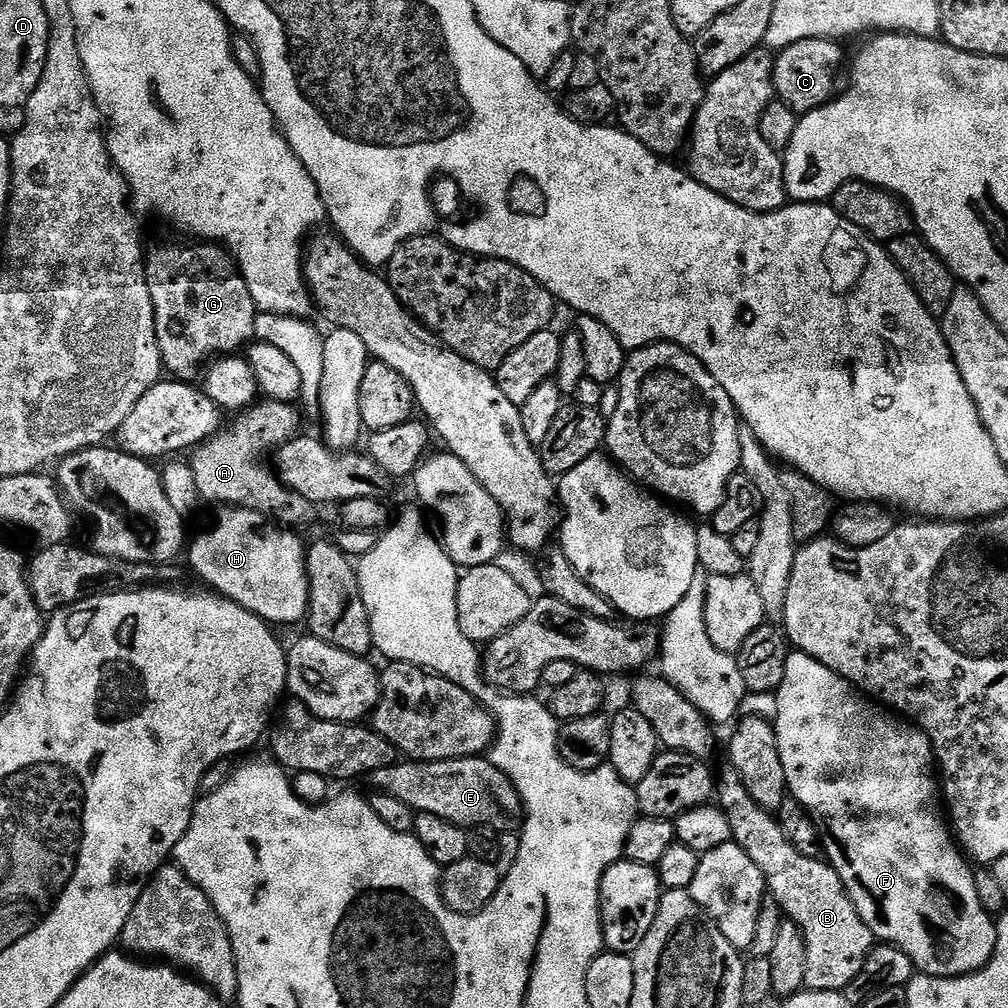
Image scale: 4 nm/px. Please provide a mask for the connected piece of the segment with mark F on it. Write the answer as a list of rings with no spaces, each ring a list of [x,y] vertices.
[[[793,651],[786,658],[786,674],[774,693],[774,699],[776,699],[774,727],[778,738],[778,758],[782,758],[782,770],[786,770],[787,791],[790,793],[791,799],[800,803],[822,829],[824,835],[822,848],[826,853],[826,859],[842,878],[844,889],[848,891],[848,897],[854,902],[862,922],[866,922],[866,926],[870,926],[873,937],[877,941],[895,944],[897,948],[901,948],[910,957],[913,965],[926,976],[969,976],[971,972],[977,972],[980,968],[987,966],[996,945],[996,920],[993,913],[984,909],[984,903],[980,900],[980,891],[976,885],[977,873],[972,872],[973,865],[970,863],[969,857],[962,851],[942,815],[930,738],[923,730],[917,728],[915,723],[909,722],[891,711],[881,710],[875,703],[869,702],[848,681],[843,680],[838,674],[834,674],[834,670],[822,666],[822,662],[810,658],[804,652]]]

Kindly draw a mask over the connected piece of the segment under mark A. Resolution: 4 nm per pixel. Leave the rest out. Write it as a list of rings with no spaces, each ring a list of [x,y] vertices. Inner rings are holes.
[[[261,399],[243,409],[233,419],[237,420],[232,425],[228,424],[215,436],[195,446],[190,463],[199,499],[209,500],[215,506],[248,508],[252,512],[261,512],[269,521],[292,530],[300,530],[303,524],[310,523],[318,512],[317,505],[287,488],[275,471],[269,465],[268,468],[264,465],[263,460],[268,451],[269,455],[273,450],[281,448],[301,431],[300,416],[296,410],[296,404]]]

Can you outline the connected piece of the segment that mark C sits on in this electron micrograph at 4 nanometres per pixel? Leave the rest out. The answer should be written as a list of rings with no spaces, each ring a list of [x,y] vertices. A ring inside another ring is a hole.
[[[835,39],[803,40],[779,49],[772,61],[772,86],[775,95],[790,110],[797,114],[812,112],[822,108],[837,95],[836,79],[840,76],[840,67],[845,67],[846,56],[836,44]]]

